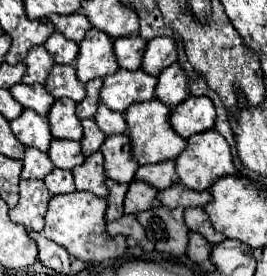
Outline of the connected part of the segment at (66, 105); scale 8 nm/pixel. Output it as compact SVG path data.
M69 98L55 100L55 104L49 110L49 126L53 138L63 138L63 140L81 140L83 136L83 126L79 118L75 116L75 102Z

